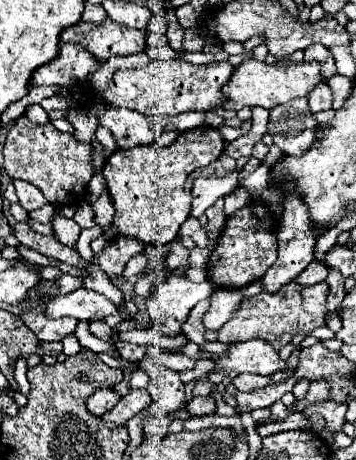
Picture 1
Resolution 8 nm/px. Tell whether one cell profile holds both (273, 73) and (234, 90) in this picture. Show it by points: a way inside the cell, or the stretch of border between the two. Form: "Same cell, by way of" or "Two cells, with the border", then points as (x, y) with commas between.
Same cell, by way of (269, 78)

